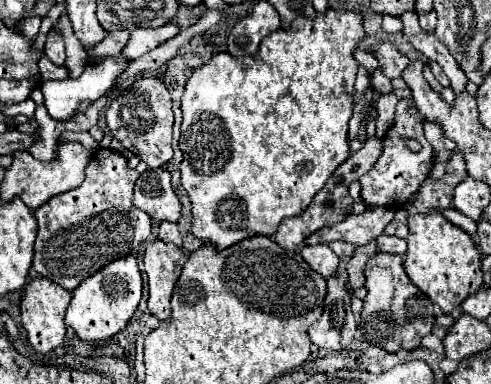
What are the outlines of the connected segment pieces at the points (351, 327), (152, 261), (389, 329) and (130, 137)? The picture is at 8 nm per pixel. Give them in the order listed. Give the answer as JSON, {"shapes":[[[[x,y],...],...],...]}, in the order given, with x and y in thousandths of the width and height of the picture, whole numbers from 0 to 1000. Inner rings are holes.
{"shapes":[[[[672,630],[668,641],[692,672],[692,703],[688,703],[688,724],[668,729],[668,771],[664,771],[656,828],[644,839],[644,854],[627,859],[627,870],[631,870],[631,885],[652,906],[701,911],[721,885],[721,870],[729,854],[721,818],[713,807],[713,771],[701,750],[705,688],[725,641],[709,630]]],[[[310,625],[293,651],[293,708],[301,719],[301,802],[322,833],[346,828],[346,771],[354,740],[371,708],[379,667],[354,635],[334,635],[330,625]]],[[[774,656],[745,688],[741,714],[749,766],[733,818],[733,859],[758,865],[758,880],[770,880],[770,901],[794,922],[811,911],[847,911],[855,885],[876,870],[884,849],[884,792],[839,740],[819,698],[819,667]]],[[[314,198],[277,203],[261,229],[253,229],[220,276],[216,318],[232,359],[240,359],[257,391],[285,406],[305,438],[326,438],[354,406],[350,396],[350,255],[338,219]]]]}

